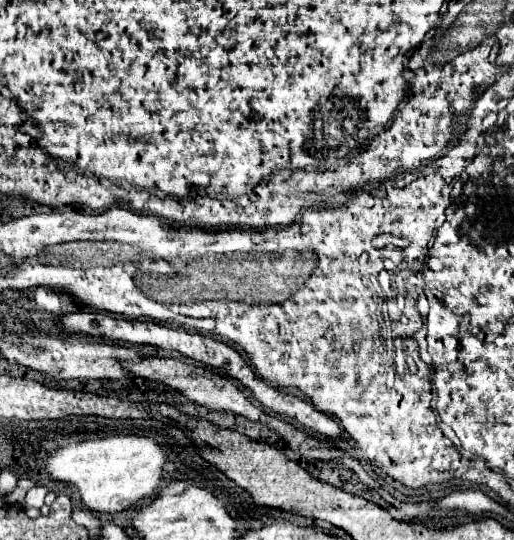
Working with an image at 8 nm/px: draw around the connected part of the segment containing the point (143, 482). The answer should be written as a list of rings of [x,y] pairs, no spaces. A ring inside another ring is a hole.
[[[109,436],[103,440],[69,444],[53,452],[47,460],[47,472],[51,480],[75,486],[87,510],[121,512],[157,494],[163,484],[165,462],[165,452],[149,436]]]

